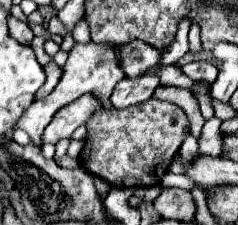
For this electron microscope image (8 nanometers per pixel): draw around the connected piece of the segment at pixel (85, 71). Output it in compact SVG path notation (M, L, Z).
M90 42L90 44L76 44L76 46L70 50L70 56L68 56L68 62L64 64L64 74L62 74L58 86L56 86L46 98L34 102L32 108L28 108L28 112L24 112L24 116L22 116L22 118L18 120L18 124L16 124L16 128L22 128L22 130L28 132L30 142L32 142L34 146L38 146L38 148L42 146L42 132L44 132L44 128L50 124L52 116L54 116L64 104L68 104L68 102L72 102L72 100L80 98L80 96L86 94L86 92L96 94L96 96L102 100L102 104L104 104L106 108L110 108L110 100L108 100L108 98L110 98L110 94L112 94L112 88L116 86L118 80L124 78L124 72L122 72L122 68L118 66L118 60L116 60L112 48L114 48L114 46L110 46L110 44L94 44L94 42Z

